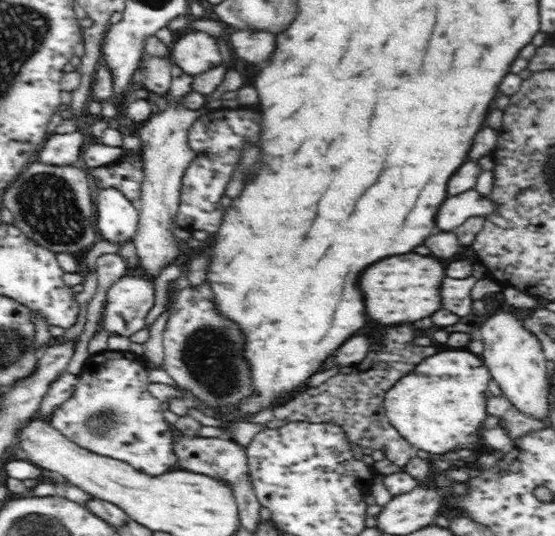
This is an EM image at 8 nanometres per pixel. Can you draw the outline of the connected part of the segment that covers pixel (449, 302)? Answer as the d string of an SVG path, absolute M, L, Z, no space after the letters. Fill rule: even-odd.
M446 277L446 283L442 285L442 307L466 317L472 311L472 297L470 291L476 283L476 277L466 277L466 279L450 279Z

